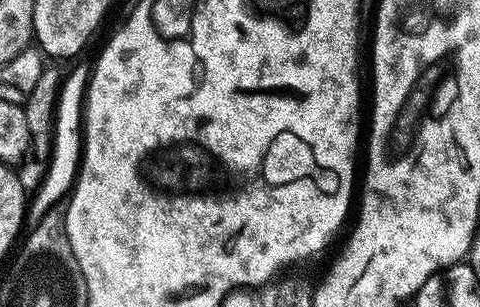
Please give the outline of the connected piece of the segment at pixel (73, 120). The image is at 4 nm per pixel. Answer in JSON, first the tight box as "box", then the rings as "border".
{"box":[25,65,90,229],"border":[[[78,65],[61,83],[60,95],[57,98],[56,119],[53,122],[52,155],[49,158],[44,180],[37,190],[33,200],[29,201],[25,211],[25,227],[32,229],[40,220],[53,209],[58,200],[61,200],[71,191],[77,174],[79,173],[80,160],[83,153],[83,103],[87,93],[87,83],[90,77],[89,65]]]}

